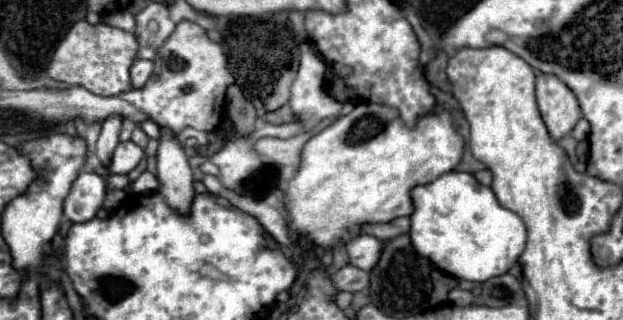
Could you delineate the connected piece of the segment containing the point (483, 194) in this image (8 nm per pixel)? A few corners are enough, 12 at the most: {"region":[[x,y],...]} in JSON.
{"region":[[447,172],[411,190],[411,244],[469,282],[505,274],[523,220]]}

